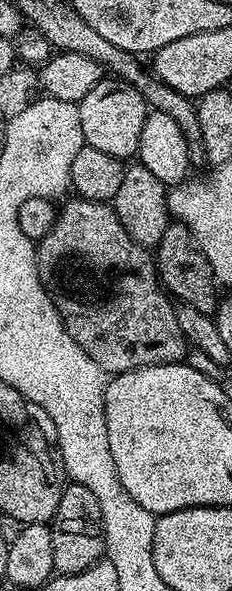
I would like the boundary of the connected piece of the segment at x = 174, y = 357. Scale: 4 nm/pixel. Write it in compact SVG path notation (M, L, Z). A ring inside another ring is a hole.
M72 199L67 201L65 205L63 203L60 205L53 229L36 245L37 269L41 275L41 281L45 289L48 290L49 297L53 299L53 304L57 307L57 313L61 315L61 321L65 324L65 329L71 334L71 338L75 338L75 342L79 342L79 346L83 346L83 350L87 355L106 374L130 372L136 368L146 368L147 366L155 366L156 364L182 363L187 356L187 341L183 330L179 330L179 318L177 317L177 308L174 301L163 287L157 275L154 253L150 249L144 248L139 242L135 242L135 238L131 238L131 234L127 234L127 230L123 230L119 218L115 214L115 210L108 203L100 200Z

